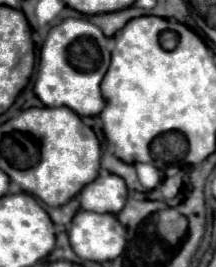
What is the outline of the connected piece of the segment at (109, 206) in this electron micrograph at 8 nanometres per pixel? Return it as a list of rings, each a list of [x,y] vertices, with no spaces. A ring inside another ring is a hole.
[[[115,174],[95,178],[77,196],[83,210],[109,212],[109,214],[117,214],[123,208],[125,198],[127,198],[127,186],[123,178]]]

